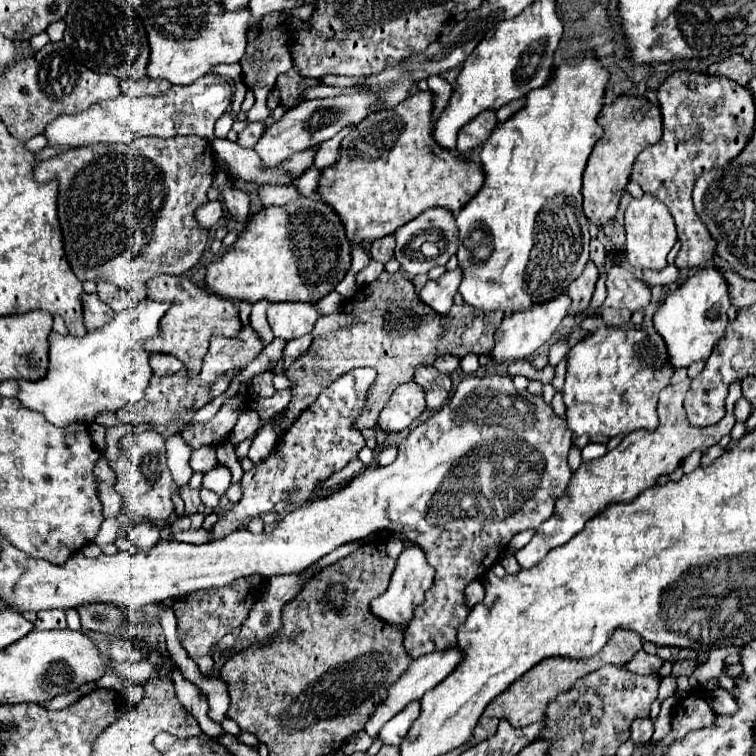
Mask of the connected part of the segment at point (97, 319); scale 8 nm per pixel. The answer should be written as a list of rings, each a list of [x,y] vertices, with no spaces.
[[[83,294],[83,316],[85,316],[85,328],[93,332],[105,326],[115,316],[115,312],[111,310],[111,306],[101,302],[97,294]]]

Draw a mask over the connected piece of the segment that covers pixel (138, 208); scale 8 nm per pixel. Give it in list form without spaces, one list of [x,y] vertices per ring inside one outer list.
[[[195,135],[175,136],[171,138],[160,138],[156,136],[142,137],[135,142],[129,144],[91,144],[91,146],[83,146],[83,148],[75,148],[63,154],[57,154],[49,160],[43,160],[35,166],[35,180],[37,182],[47,182],[53,176],[57,176],[59,180],[59,222],[63,228],[63,242],[65,242],[65,254],[67,260],[73,268],[73,272],[77,274],[79,280],[93,280],[93,282],[111,282],[123,290],[133,290],[137,300],[143,300],[147,296],[147,282],[157,276],[157,274],[183,274],[189,268],[193,268],[205,246],[207,246],[207,238],[209,238],[209,230],[203,228],[197,218],[195,218],[195,210],[203,204],[207,204],[207,190],[213,184],[213,172],[215,172],[215,158],[211,152],[211,144],[209,140],[200,138]]]

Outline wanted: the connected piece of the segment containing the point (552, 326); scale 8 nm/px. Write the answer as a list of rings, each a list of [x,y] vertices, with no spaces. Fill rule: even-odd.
[[[561,294],[559,298],[553,298],[549,302],[533,304],[527,310],[519,310],[519,312],[509,314],[509,318],[503,318],[501,326],[495,332],[495,348],[493,348],[491,356],[497,362],[519,360],[519,358],[533,356],[533,352],[539,346],[543,346],[551,338],[551,334],[557,330],[557,326],[561,324],[561,320],[567,316],[569,306],[571,306],[571,298],[567,294]]]

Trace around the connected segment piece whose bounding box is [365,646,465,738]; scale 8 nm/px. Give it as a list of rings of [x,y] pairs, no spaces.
[[[453,646],[453,648],[439,650],[439,652],[431,652],[431,654],[425,654],[425,656],[417,658],[417,660],[413,660],[411,666],[409,666],[409,670],[407,670],[407,674],[403,674],[403,678],[399,678],[399,682],[395,682],[395,684],[391,686],[391,690],[389,690],[389,694],[387,694],[387,700],[381,702],[379,710],[375,710],[375,714],[371,716],[371,728],[369,728],[369,726],[365,728],[365,730],[369,732],[369,736],[377,738],[381,726],[383,726],[389,718],[393,718],[397,712],[401,712],[409,702],[421,700],[423,694],[425,694],[427,690],[435,688],[439,682],[443,682],[443,680],[455,670],[455,666],[461,664],[463,658],[465,658],[465,652],[463,652],[459,646]]]

